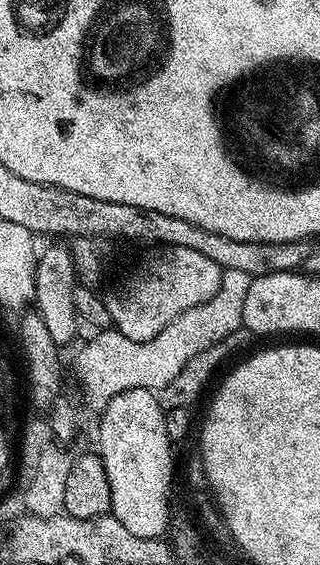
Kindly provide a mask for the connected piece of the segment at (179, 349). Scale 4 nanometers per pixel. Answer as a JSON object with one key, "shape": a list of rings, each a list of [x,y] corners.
{"shape":[[[224,270],[221,288],[205,304],[197,304],[197,308],[189,308],[173,320],[173,324],[165,324],[153,340],[134,342],[129,336],[121,336],[117,329],[101,330],[93,340],[82,343],[75,358],[75,378],[83,389],[83,398],[101,412],[113,400],[113,396],[121,396],[121,392],[129,392],[133,388],[160,391],[181,373],[181,368],[193,360],[205,348],[213,348],[225,336],[237,332],[243,326],[245,312],[245,296],[249,296],[251,278],[245,272]]]}

